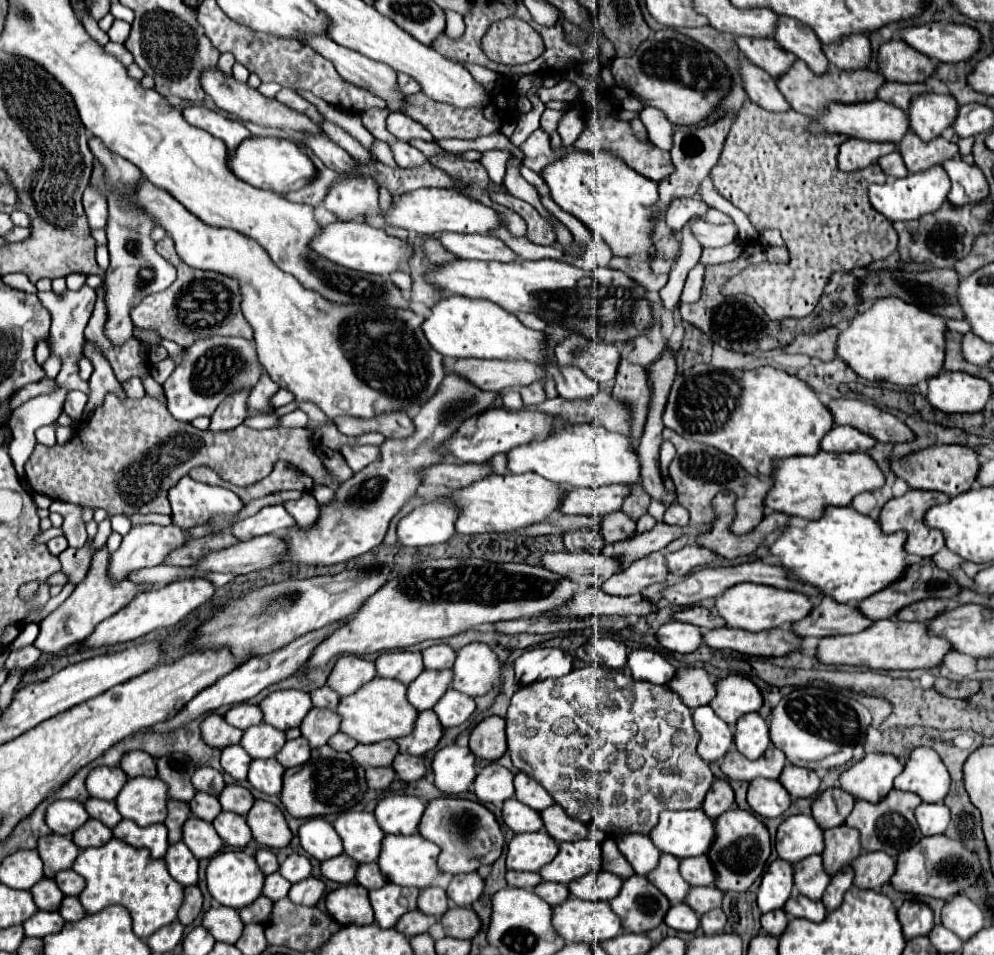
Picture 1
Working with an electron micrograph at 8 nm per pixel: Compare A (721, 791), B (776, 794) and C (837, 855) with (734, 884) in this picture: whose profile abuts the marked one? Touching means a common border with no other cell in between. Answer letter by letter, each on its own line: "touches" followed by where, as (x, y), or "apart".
A: touches (724, 813)
B: touches (756, 814)
C: apart

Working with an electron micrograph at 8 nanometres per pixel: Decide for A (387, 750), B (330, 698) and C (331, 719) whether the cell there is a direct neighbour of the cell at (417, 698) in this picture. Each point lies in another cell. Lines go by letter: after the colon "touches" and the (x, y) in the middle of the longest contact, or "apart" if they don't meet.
A: apart
B: apart
C: apart

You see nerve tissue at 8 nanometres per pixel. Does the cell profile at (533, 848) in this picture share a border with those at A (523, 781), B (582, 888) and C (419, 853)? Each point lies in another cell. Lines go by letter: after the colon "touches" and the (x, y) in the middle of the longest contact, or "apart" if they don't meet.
A: apart
B: apart
C: apart

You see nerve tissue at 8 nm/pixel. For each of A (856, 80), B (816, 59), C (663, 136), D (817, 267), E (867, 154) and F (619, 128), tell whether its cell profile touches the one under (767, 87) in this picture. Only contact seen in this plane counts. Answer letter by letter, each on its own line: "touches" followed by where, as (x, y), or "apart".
A: touches (783, 94)
B: apart
C: apart
D: touches (766, 109)
E: apart
F: apart

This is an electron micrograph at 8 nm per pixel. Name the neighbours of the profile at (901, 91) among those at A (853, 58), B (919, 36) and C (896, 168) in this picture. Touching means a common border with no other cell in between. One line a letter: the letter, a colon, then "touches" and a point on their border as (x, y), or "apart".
A: apart
B: apart
C: apart

